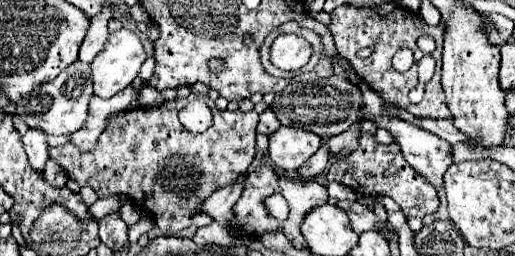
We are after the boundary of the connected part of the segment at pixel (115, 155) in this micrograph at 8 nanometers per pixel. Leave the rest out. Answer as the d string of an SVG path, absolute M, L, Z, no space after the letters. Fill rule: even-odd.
M205 97L207 105L213 111L213 125L203 131L193 135L187 131L181 123L177 113L189 103L189 99L179 99L179 101L165 101L157 107L139 107L133 111L123 111L121 115L111 115L109 125L97 139L97 147L93 151L77 151L73 143L65 143L59 147L49 149L49 157L57 161L69 177L77 179L79 185L89 185L97 191L99 197L107 195L127 195L131 197L139 209L147 209L153 213L155 225L161 229L165 235L177 235L179 231L187 229L191 225L189 217L193 213L199 213L197 207L203 199L211 195L211 191L229 185L233 179L239 175L245 175L249 171L249 165L255 157L255 129L259 123L259 115L255 111L219 111L209 97Z

